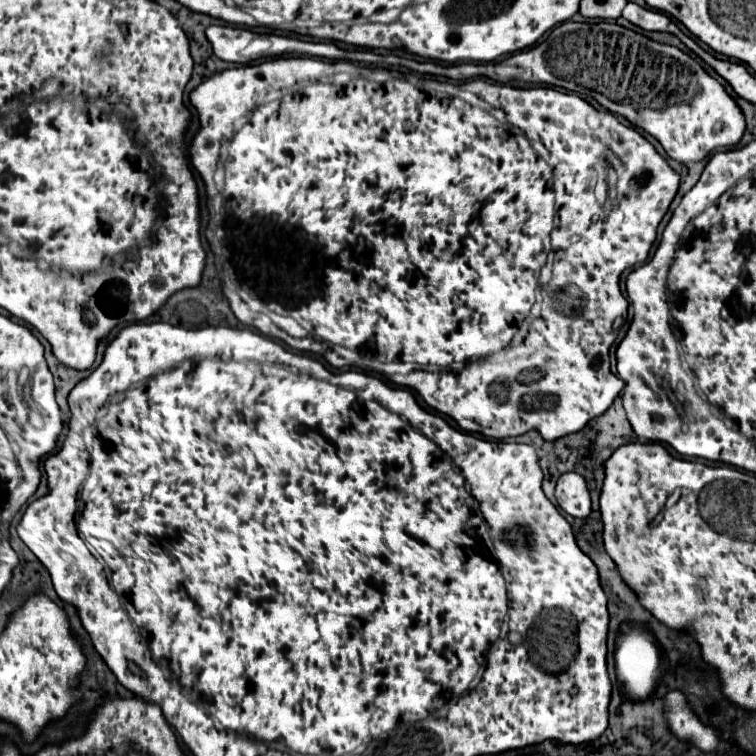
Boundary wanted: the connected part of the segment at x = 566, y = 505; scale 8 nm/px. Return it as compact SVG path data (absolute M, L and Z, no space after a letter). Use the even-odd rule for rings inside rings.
M565 473L559 477L555 497L561 509L573 517L583 519L591 513L591 499L589 499L585 479L577 473Z

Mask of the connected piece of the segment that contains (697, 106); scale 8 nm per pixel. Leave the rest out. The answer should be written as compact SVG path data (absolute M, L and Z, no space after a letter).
M565 21L559 27L555 27L549 37L527 49L511 55L505 59L505 65L517 65L525 69L523 79L527 83L545 83L545 85L555 85L569 89L573 93L591 97L597 103L627 119L631 125L645 129L649 135L653 135L665 149L665 153L679 161L679 163L689 163L689 161L701 161L705 159L711 151L719 147L731 147L739 145L743 133L745 133L745 115L737 101L727 93L727 89L711 77L697 59L691 55L683 53L681 49L665 43L657 43L633 29L621 27L617 23L575 23L575 21Z

